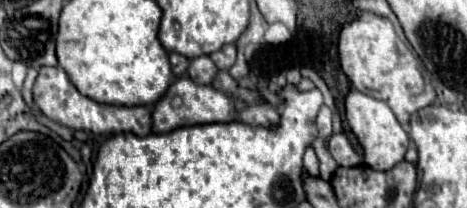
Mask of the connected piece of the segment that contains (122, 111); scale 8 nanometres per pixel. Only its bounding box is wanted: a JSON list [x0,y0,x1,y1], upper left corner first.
[33,66,153,136]

